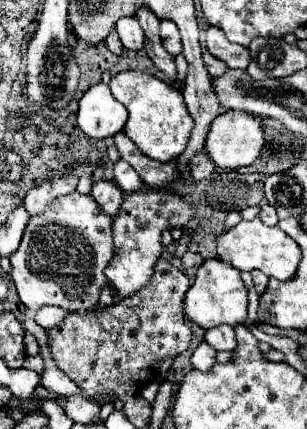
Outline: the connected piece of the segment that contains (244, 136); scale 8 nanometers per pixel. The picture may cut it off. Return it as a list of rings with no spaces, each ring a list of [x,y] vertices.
[[[226,111],[220,117],[216,117],[210,125],[210,133],[206,137],[206,151],[210,159],[218,167],[226,169],[236,169],[236,167],[246,167],[252,165],[264,147],[264,125],[262,119],[244,111]]]

